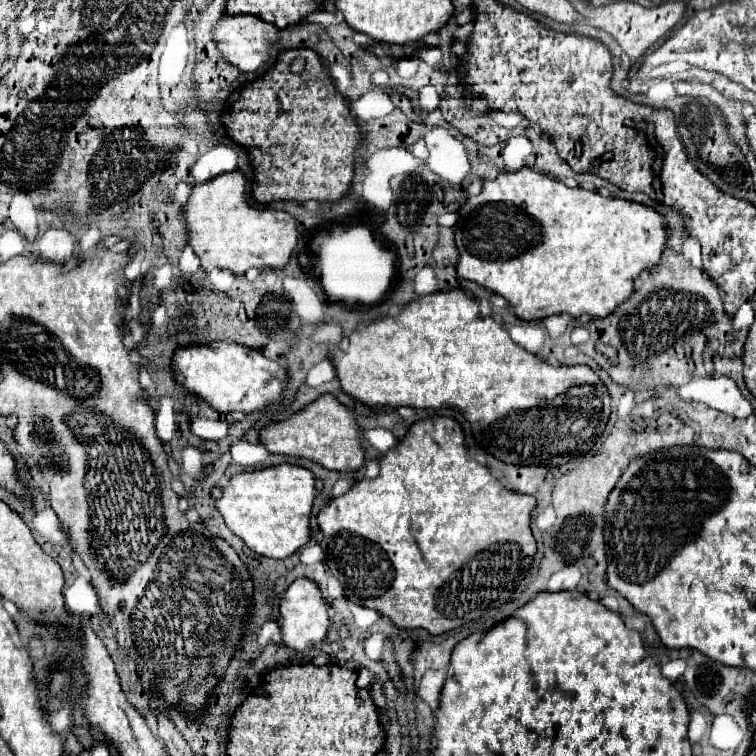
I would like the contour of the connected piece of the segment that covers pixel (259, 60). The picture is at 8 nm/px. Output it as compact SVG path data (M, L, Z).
M225 16L213 30L213 38L219 44L219 52L243 72L257 72L271 60L271 48L279 40L281 30L259 16Z

